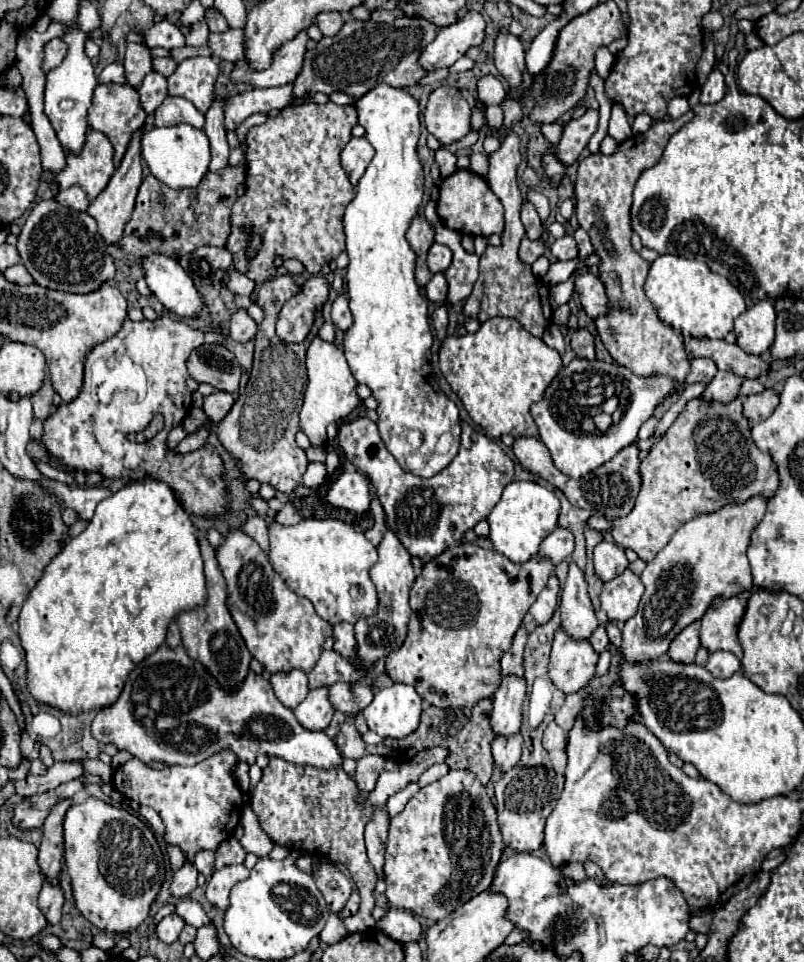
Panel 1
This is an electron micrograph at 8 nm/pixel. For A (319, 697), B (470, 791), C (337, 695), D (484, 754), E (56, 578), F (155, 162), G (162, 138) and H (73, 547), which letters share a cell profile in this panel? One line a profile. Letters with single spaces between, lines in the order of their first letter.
A
B
C
D
E H
F G

